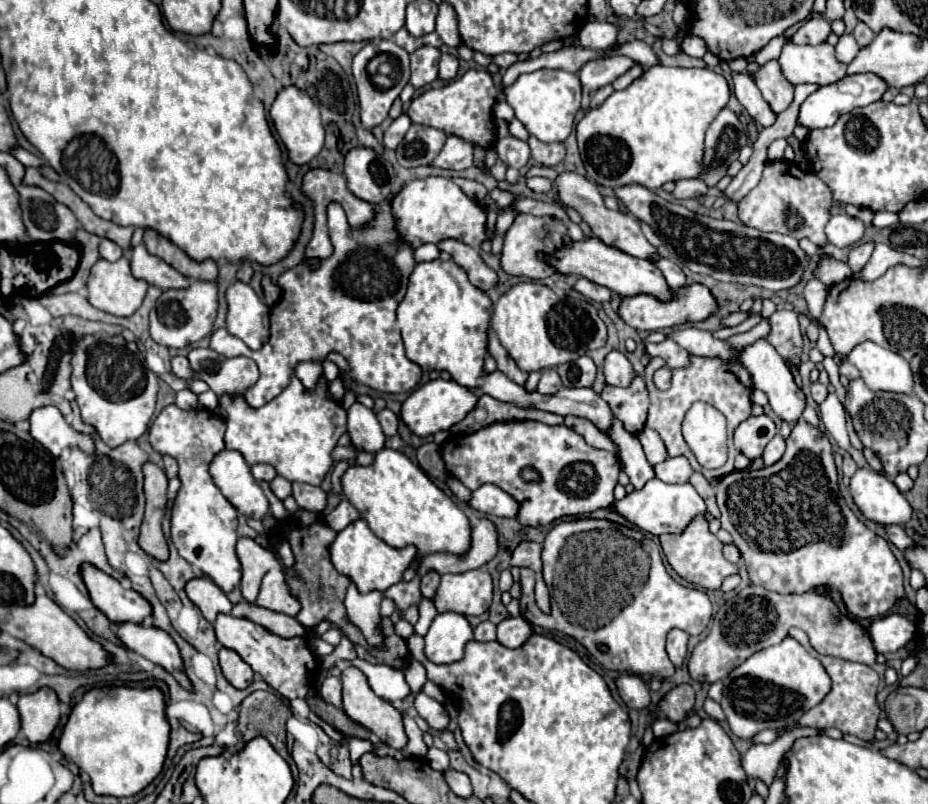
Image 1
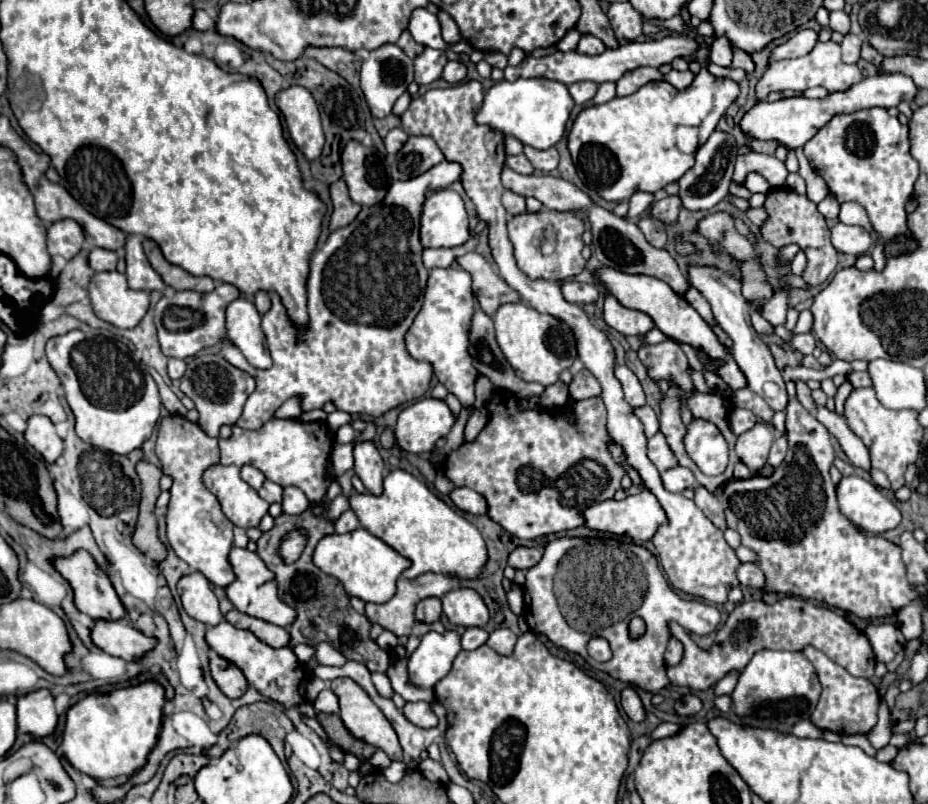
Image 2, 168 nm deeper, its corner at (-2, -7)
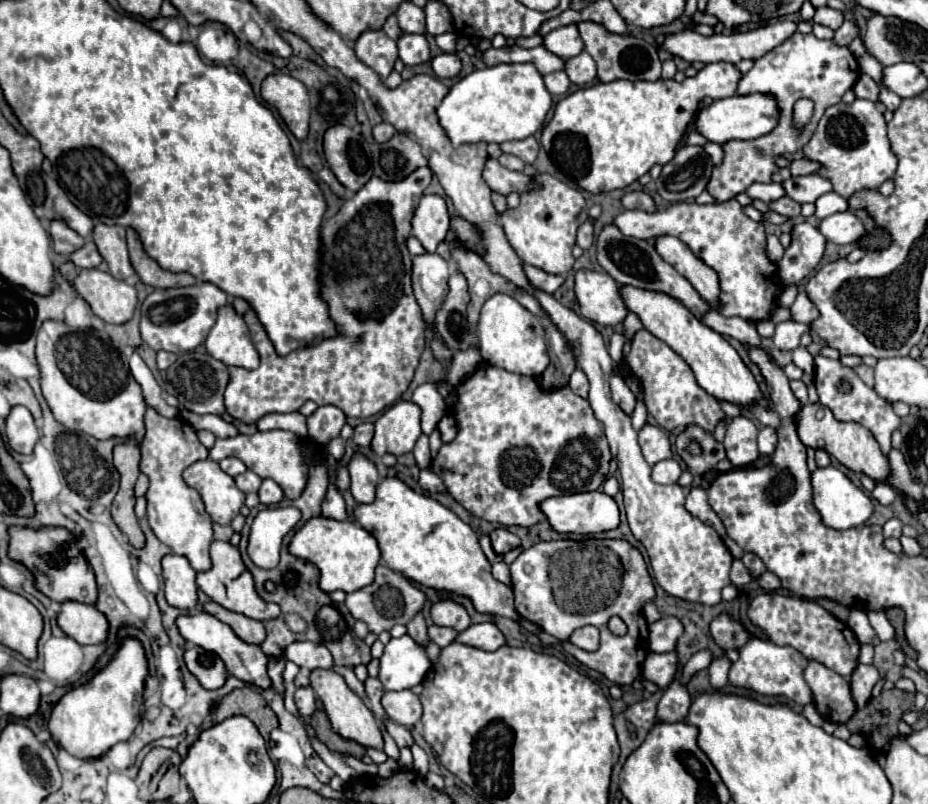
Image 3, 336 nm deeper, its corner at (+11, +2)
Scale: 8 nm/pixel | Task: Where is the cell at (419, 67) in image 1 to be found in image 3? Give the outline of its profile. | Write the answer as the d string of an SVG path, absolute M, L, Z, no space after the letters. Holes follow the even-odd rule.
M404 33L398 39L398 51L400 51L400 59L404 61L404 65L410 65L410 67L430 61L430 49L428 49L428 41L424 35Z

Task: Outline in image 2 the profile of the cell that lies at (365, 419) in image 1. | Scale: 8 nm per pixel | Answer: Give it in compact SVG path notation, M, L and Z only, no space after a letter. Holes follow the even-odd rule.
M373 442L355 444L355 472L365 484L367 492L373 496L379 496L379 492L383 492L385 462Z

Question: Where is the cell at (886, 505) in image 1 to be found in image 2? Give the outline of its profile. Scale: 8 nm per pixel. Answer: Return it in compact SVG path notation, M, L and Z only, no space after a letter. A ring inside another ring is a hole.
M843 476L837 484L841 514L859 530L883 534L901 522L901 512L871 482L859 476Z

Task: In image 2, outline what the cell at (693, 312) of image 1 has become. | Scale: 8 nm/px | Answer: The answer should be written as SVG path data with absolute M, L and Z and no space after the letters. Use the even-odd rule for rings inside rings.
M607 294L605 296L605 304L603 304L603 320L607 322L607 326L611 326L613 330L621 332L623 336L639 336L639 334L645 334L649 332L651 328L655 328L653 320L639 312L639 310L629 310L625 306L621 306L617 302L615 296Z

